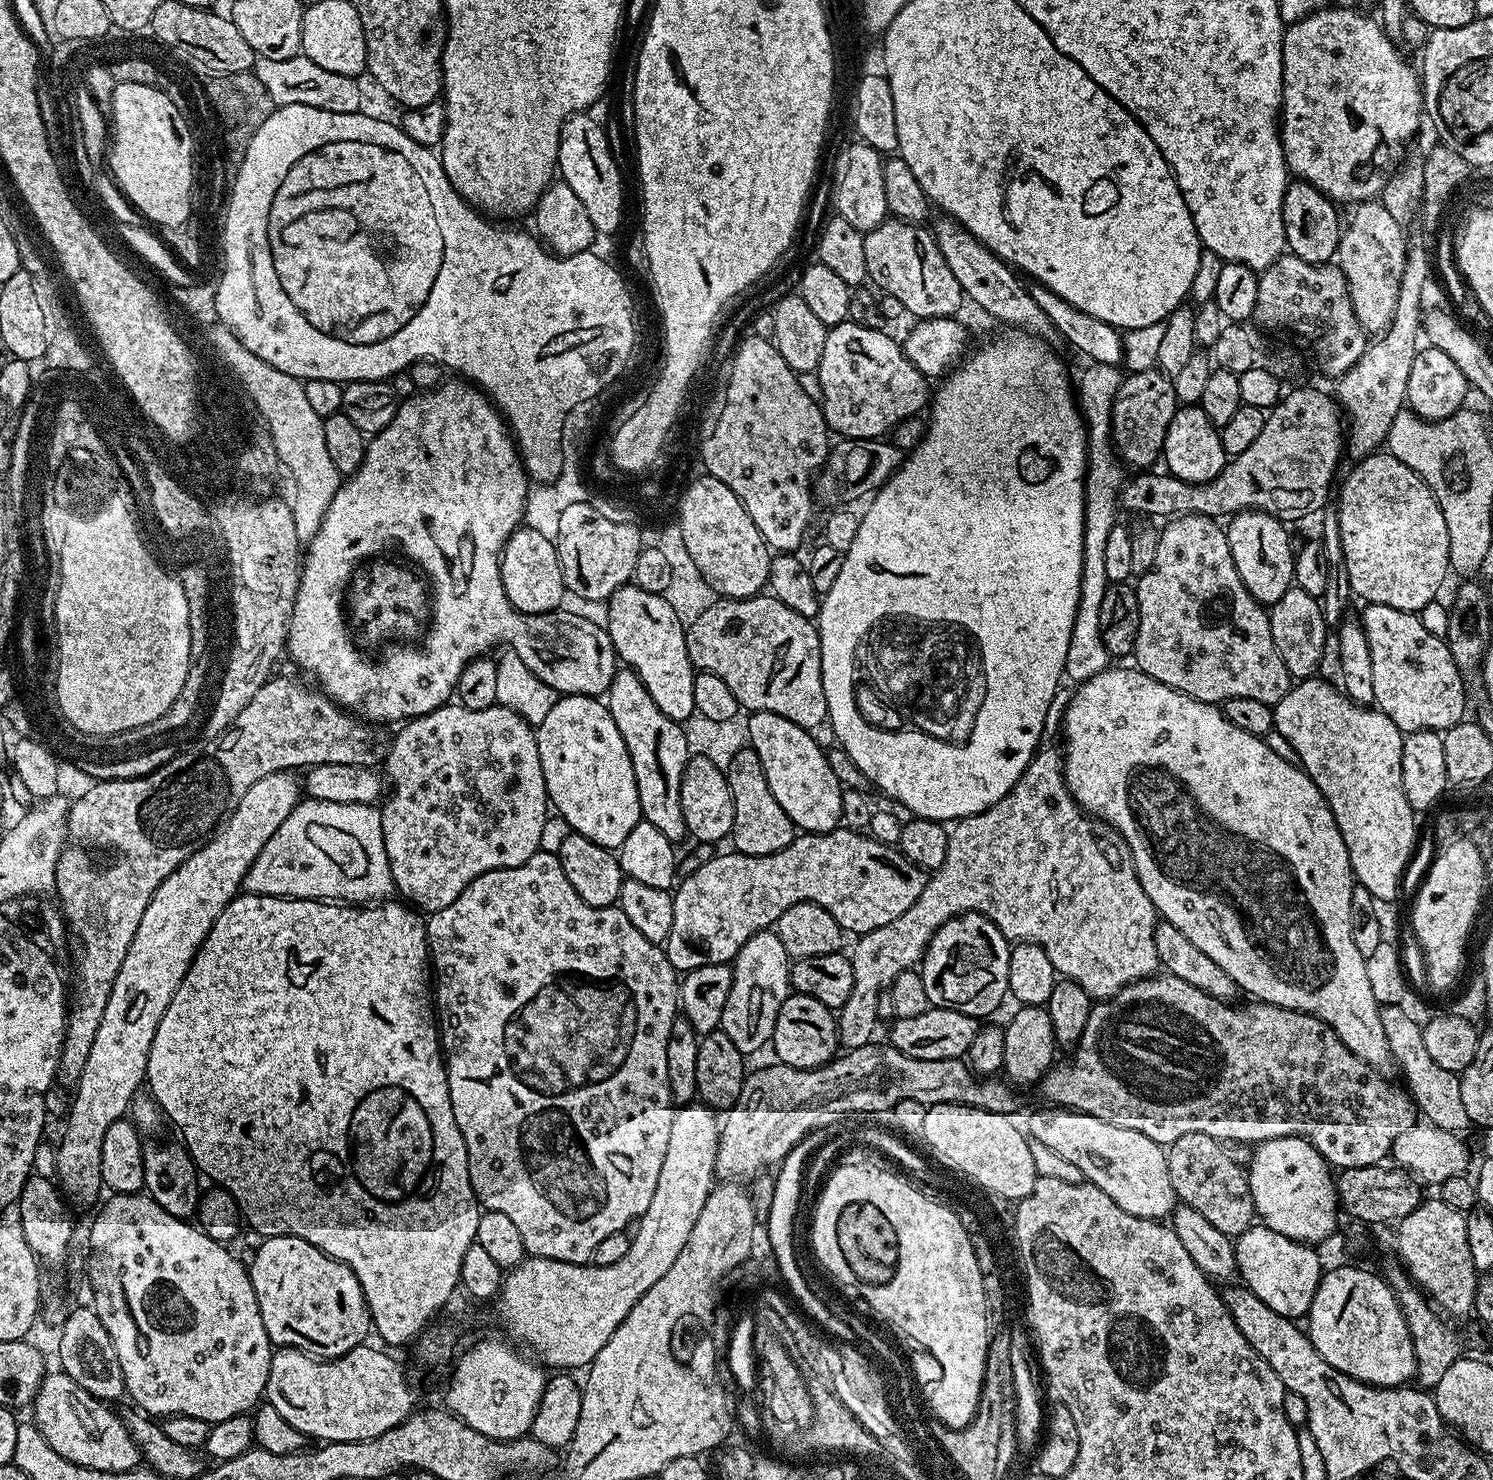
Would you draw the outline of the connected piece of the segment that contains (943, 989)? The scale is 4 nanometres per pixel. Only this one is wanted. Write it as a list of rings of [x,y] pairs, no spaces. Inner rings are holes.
[[[963,912],[961,916],[956,916],[953,920],[947,920],[934,934],[934,938],[929,942],[928,948],[924,951],[922,967],[919,969],[922,982],[926,986],[926,998],[933,1008],[949,1008],[958,1010],[967,1016],[983,1018],[988,1016],[1000,1003],[1004,996],[1009,995],[1008,991],[1008,971],[1010,970],[1010,954],[1012,953],[1010,942],[980,912]]]

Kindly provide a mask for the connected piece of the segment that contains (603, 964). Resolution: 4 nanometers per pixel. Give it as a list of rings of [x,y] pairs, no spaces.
[[[541,850],[526,858],[522,866],[490,870],[474,878],[474,882],[470,882],[470,886],[466,886],[466,890],[462,890],[462,894],[458,894],[458,898],[454,898],[454,902],[446,906],[446,910],[438,910],[427,917],[426,927],[430,964],[434,969],[434,1008],[438,1013],[438,1031],[442,1037],[443,1051],[446,1053],[450,1106],[454,1110],[454,1122],[458,1122],[458,1130],[466,1142],[468,1169],[474,1194],[487,1211],[506,1214],[512,1219],[514,1227],[522,1233],[522,1246],[528,1256],[541,1256],[571,1264],[587,1264],[591,1261],[598,1242],[610,1238],[610,1234],[625,1231],[629,1227],[628,1223],[631,1225],[646,1214],[646,1206],[650,1206],[650,1198],[654,1198],[654,1189],[658,1187],[658,1173],[662,1171],[662,1162],[666,1158],[666,1145],[670,1142],[670,1126],[674,1115],[670,1073],[666,1071],[666,1038],[670,1038],[672,1021],[678,1015],[678,973],[670,966],[667,951],[661,945],[642,938],[641,932],[630,926],[630,918],[626,918],[619,906],[595,908],[582,902],[582,898],[578,898],[578,890],[574,890],[574,886],[570,886],[569,880],[566,879],[566,870],[562,870],[562,862],[555,851]]]

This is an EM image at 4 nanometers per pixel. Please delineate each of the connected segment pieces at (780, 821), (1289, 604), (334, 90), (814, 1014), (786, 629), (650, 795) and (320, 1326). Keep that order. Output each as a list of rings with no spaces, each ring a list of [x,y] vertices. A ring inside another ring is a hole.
[[[751,746],[738,750],[738,754],[730,761],[726,775],[734,802],[731,847],[747,856],[765,856],[786,850],[786,846],[790,846],[790,842],[798,835],[796,823],[788,817],[786,810],[782,810],[782,806],[778,806],[778,798],[770,794],[770,782],[766,782],[766,770],[762,770],[762,762]]]
[[[1294,586],[1286,590],[1276,604],[1271,605],[1268,621],[1270,634],[1274,634],[1274,646],[1278,654],[1282,654],[1282,662],[1286,662],[1289,677],[1297,681],[1315,677],[1316,667],[1324,656],[1324,643],[1330,640],[1330,626],[1324,621],[1321,601]]]
[[[303,54],[285,60],[259,58],[254,71],[258,82],[262,82],[262,86],[266,86],[266,94],[270,94],[273,105],[314,106],[323,112],[361,111],[359,84],[361,81],[357,77],[330,74],[330,70],[322,70],[322,66],[318,66],[318,62],[310,62],[310,58]]]
[[[790,994],[782,1002],[782,1010],[778,1010],[770,1048],[776,1051],[775,1059],[779,1063],[795,1068],[821,1068],[838,1052],[838,1020],[833,1009],[818,1002],[818,998]]]
[[[761,594],[751,596],[745,600],[730,600],[727,598],[717,599],[715,604],[710,606],[710,610],[706,610],[703,614],[698,614],[698,618],[694,618],[694,622],[687,625],[684,637],[686,638],[686,650],[690,654],[690,662],[693,669],[709,672],[710,674],[718,674],[718,678],[722,678],[722,682],[726,682],[726,686],[730,686],[730,691],[734,693],[734,698],[740,703],[741,709],[753,712],[769,712],[770,714],[778,714],[782,718],[790,718],[790,722],[794,722],[794,726],[802,726],[809,730],[816,730],[816,727],[822,725],[828,718],[828,707],[826,706],[826,690],[822,690],[822,654],[820,653],[820,633],[817,625],[813,621],[804,617],[803,611],[786,606],[781,600],[777,600],[771,594]]]
[[[621,667],[613,676],[606,693],[608,712],[626,742],[630,762],[634,766],[634,778],[638,786],[640,815],[650,826],[666,834],[674,842],[688,836],[688,827],[682,814],[682,774],[686,770],[690,755],[686,744],[686,734],[677,721],[666,718],[658,710],[654,698],[650,698],[646,686],[631,668]]]
[[[270,1236],[261,1239],[259,1243],[255,1245],[256,1253],[254,1254],[254,1262],[248,1268],[248,1277],[252,1279],[254,1294],[258,1298],[258,1310],[262,1310],[262,1326],[266,1326],[266,1334],[271,1338],[273,1345],[297,1348],[303,1352],[309,1352],[317,1358],[335,1358],[337,1356],[344,1356],[350,1350],[354,1350],[369,1339],[368,1332],[370,1336],[372,1319],[368,1313],[366,1298],[362,1294],[362,1286],[358,1282],[358,1278],[345,1264],[338,1262],[332,1256],[326,1255],[322,1250],[318,1250],[318,1246],[310,1246],[310,1242],[306,1242],[302,1238],[294,1238],[293,1236]]]

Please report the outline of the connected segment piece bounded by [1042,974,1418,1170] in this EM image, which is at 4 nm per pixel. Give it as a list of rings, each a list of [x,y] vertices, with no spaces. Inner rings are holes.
[[[1157,974],[1149,976],[1145,979],[1138,980],[1134,984],[1128,984],[1120,991],[1117,996],[1111,997],[1104,1002],[1096,1002],[1092,1005],[1092,1013],[1086,1022],[1086,1030],[1082,1030],[1082,1038],[1074,1045],[1074,1052],[1076,1057],[1073,1058],[1069,1064],[1057,1063],[1045,1075],[1042,1081],[1042,1089],[1044,1088],[1045,1101],[1051,1102],[1053,1105],[1061,1108],[1071,1108],[1078,1112],[1085,1112],[1094,1118],[1102,1118],[1102,1122],[1110,1122],[1110,1126],[1122,1126],[1122,1130],[1138,1130],[1138,1134],[1146,1134],[1146,1138],[1150,1138],[1154,1142],[1158,1142],[1162,1146],[1173,1144],[1178,1138],[1182,1138],[1182,1134],[1210,1134],[1216,1140],[1221,1142],[1229,1142],[1228,1140],[1252,1140],[1251,1142],[1259,1142],[1262,1140],[1269,1140],[1270,1138],[1282,1138],[1283,1136],[1297,1136],[1303,1140],[1309,1140],[1313,1146],[1318,1150],[1318,1154],[1322,1154],[1322,1158],[1328,1161],[1333,1169],[1343,1170],[1345,1168],[1361,1168],[1362,1166],[1370,1166],[1371,1164],[1380,1164],[1383,1161],[1383,1156],[1387,1157],[1392,1151],[1394,1146],[1394,1138],[1398,1138],[1398,1134],[1402,1134],[1402,1130],[1406,1130],[1411,1124],[1417,1123],[1418,1109],[1413,1103],[1407,1091],[1399,1083],[1391,1084],[1390,1081],[1384,1080],[1385,1078],[1381,1073],[1370,1070],[1366,1062],[1362,1062],[1362,1058],[1358,1058],[1353,1052],[1347,1048],[1339,1038],[1336,1037],[1336,1031],[1331,1028],[1324,1020],[1320,1020],[1317,1016],[1312,1016],[1309,1012],[1295,1012],[1289,1008],[1280,1008],[1276,1004],[1265,1004],[1263,1002],[1248,1002],[1245,1008],[1231,1008],[1231,1003],[1215,1000],[1206,994],[1202,994],[1202,990],[1198,990],[1194,986],[1190,986],[1190,982],[1182,982],[1182,978],[1174,978],[1167,974]]]

